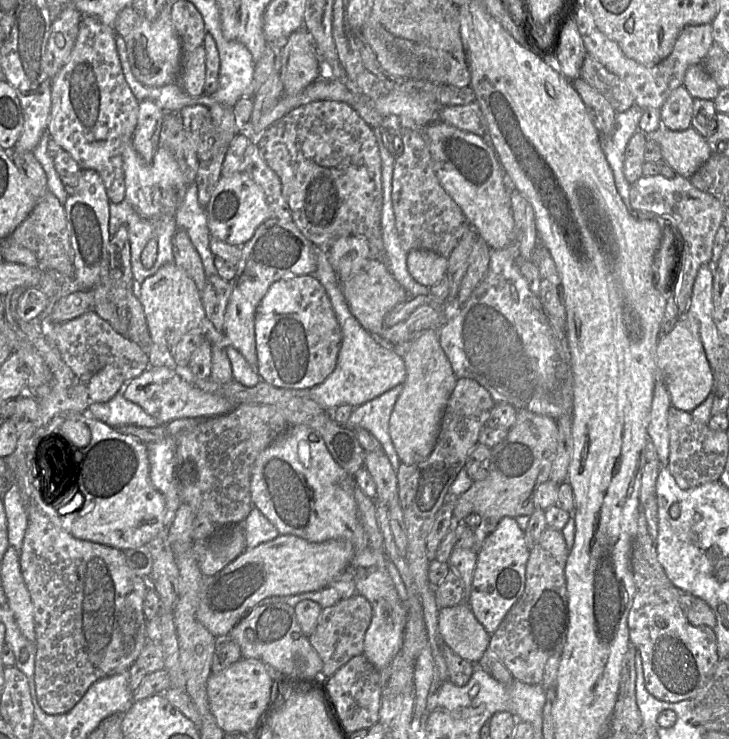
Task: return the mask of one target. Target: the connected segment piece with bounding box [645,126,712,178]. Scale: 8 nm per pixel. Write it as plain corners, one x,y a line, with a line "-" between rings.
692,126
684,131
672,131
663,127
645,133
647,140
653,140
661,148
663,159
676,174
690,178
710,157
707,140

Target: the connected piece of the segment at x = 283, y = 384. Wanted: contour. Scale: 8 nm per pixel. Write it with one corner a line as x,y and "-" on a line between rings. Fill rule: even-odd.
315,274
285,277
274,282
255,316
256,371
265,381
284,389
310,389
334,370
342,331
331,300

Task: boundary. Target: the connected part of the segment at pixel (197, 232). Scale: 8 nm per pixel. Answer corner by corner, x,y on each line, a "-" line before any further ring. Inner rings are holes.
196,181
189,184
183,203
175,214
177,229
185,230
198,252
205,275
207,277
217,274
214,265
215,255
210,248
210,232
207,226
206,210
198,200
198,186

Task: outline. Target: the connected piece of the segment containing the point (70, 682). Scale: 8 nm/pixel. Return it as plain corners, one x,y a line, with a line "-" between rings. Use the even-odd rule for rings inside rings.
34,502
27,504
26,512
27,528
23,538
19,561
21,573
33,604
34,630
37,645
34,672
37,701
46,714
60,715
69,712
97,680
128,671
135,662
147,643
145,633
147,621
144,616
144,599
150,586
146,579
139,577
129,568
124,551
73,537
60,526
55,525

